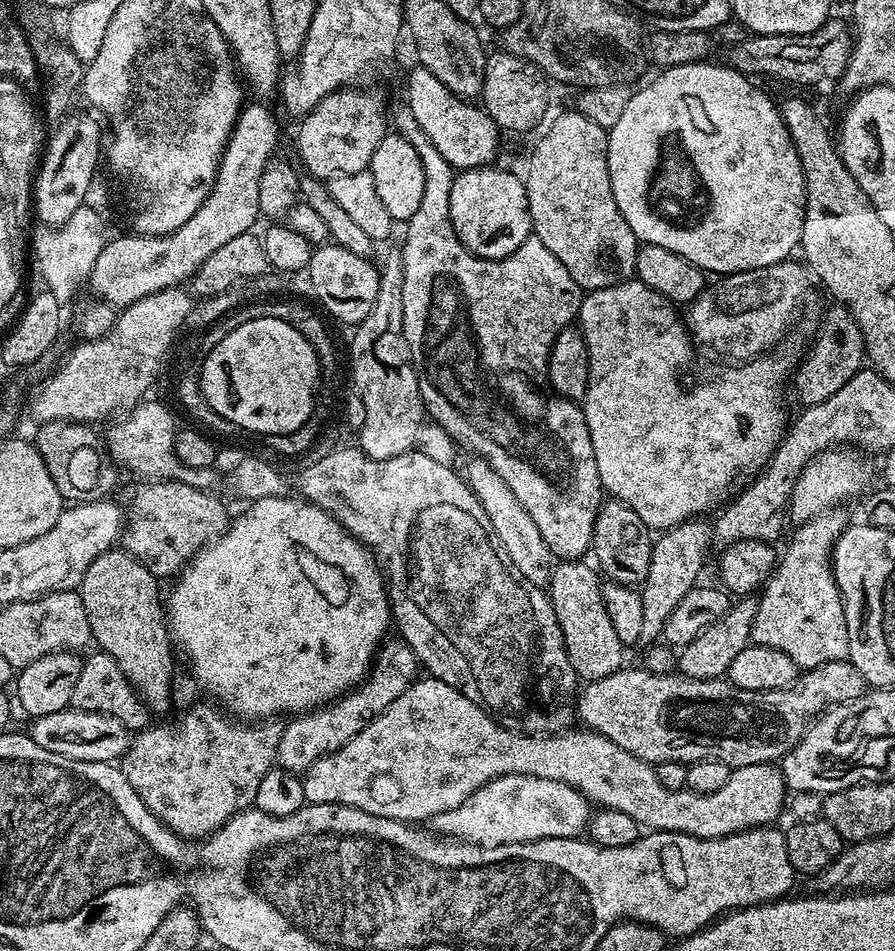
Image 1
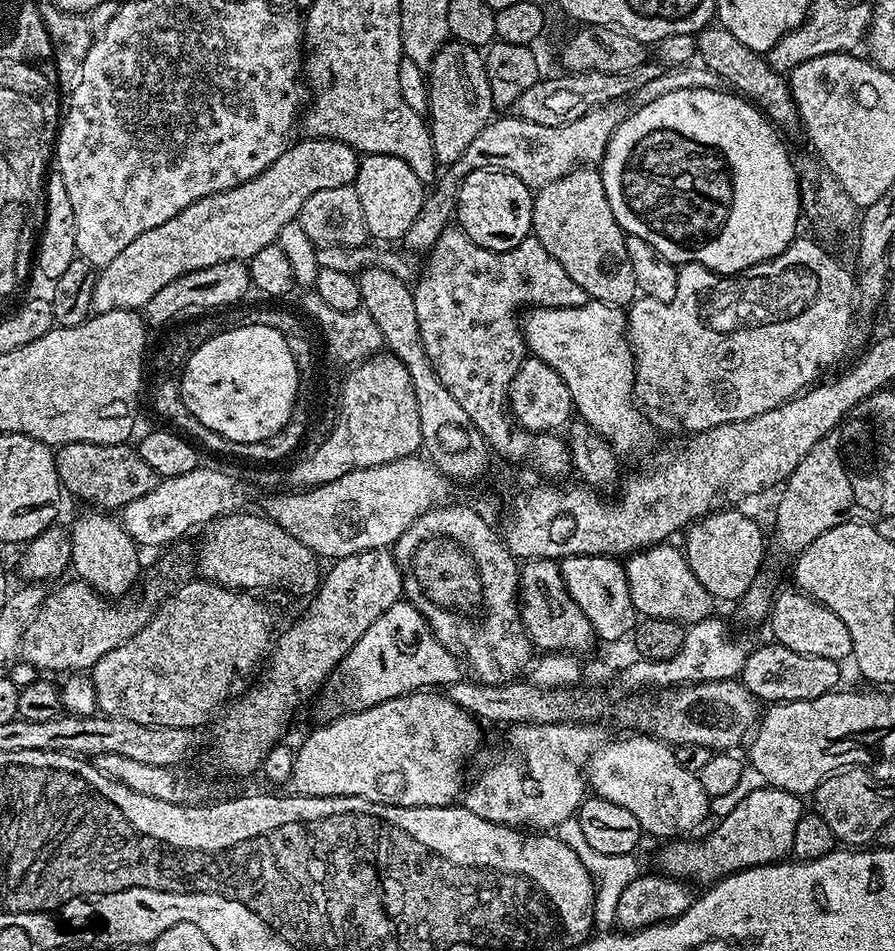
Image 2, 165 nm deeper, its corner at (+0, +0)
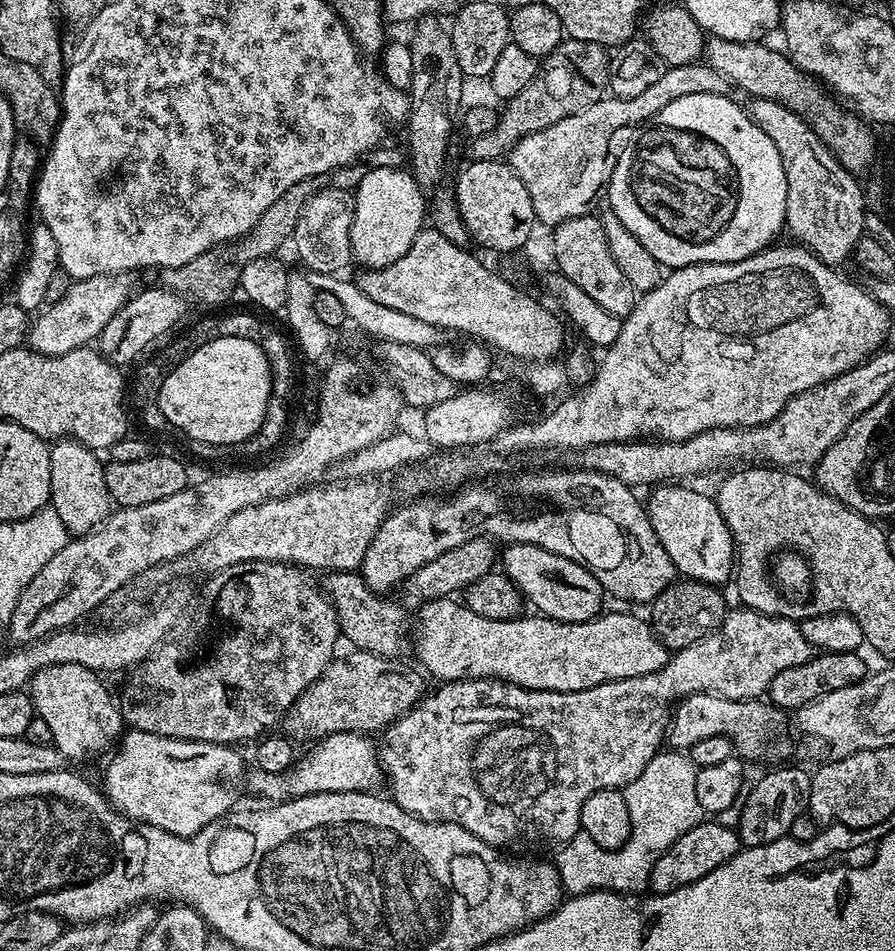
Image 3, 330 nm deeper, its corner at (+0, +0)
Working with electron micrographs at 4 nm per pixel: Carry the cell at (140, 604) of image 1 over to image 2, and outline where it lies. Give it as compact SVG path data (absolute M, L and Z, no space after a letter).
M88 510L85 516L80 516L70 527L70 539L72 542L72 563L71 571L75 573L84 583L95 588L102 596L109 598L124 598L136 584L136 579L140 576L140 552L135 540L130 538L130 534L120 523L119 519L110 517L100 510Z

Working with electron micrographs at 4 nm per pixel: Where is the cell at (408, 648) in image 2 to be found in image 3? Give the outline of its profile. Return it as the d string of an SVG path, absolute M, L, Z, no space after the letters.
M445 598L442 600L426 600L419 605L420 613L416 616L416 656L420 659L419 667L423 669L429 677L437 676L437 681L451 682L453 680L503 680L510 684L516 684L520 688L533 688L539 692L577 692L578 690L586 690L593 688L599 684L605 684L608 680L621 680L622 678L632 678L638 674L650 674L654 670L658 670L664 665L670 655L669 649L656 633L652 631L647 623L639 624L632 616L627 616L624 612L605 611L596 619L584 622L574 622L567 624L566 621L556 621L548 619L541 614L521 615L514 620L495 620L494 618L482 618L478 614L474 614L474 610L470 610L463 603L457 602L455 599Z

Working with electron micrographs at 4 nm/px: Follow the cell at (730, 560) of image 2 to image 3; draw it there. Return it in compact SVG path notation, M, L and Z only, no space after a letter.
M664 482L651 489L652 497L646 500L650 526L662 542L662 550L670 554L677 573L690 580L701 580L704 584L724 586L734 576L736 546L732 535L711 495L703 496L688 486L673 486Z

